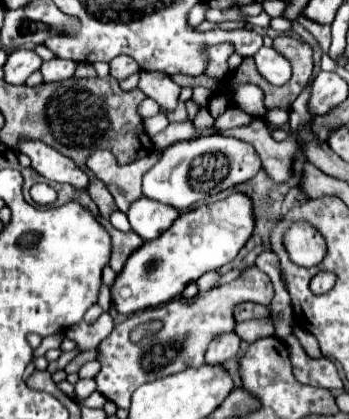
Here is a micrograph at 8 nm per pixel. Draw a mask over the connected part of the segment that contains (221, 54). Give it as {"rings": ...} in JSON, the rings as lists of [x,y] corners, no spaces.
{"rings":[[[219,43],[219,45],[211,47],[211,49],[209,49],[209,67],[207,67],[207,73],[205,73],[205,75],[223,79],[225,73],[229,71],[227,59],[229,59],[229,55],[231,55],[233,51],[235,51],[233,43]]]}

